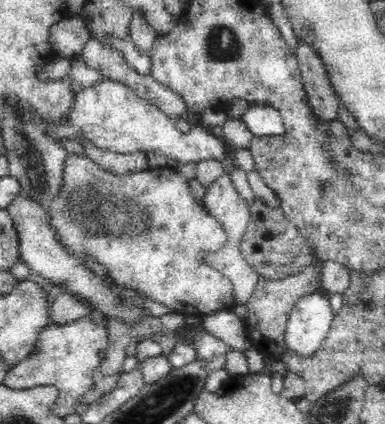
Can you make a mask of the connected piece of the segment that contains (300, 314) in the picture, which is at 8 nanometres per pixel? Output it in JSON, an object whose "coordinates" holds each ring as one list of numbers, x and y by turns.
{"coordinates":[[313,292,303,296,291,310,287,322,285,346,289,352,299,354,303,360,315,356,317,348,323,346,323,340,329,334,335,314,337,312,333,312,327,294]]}

